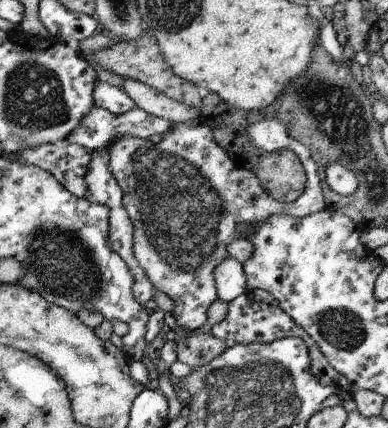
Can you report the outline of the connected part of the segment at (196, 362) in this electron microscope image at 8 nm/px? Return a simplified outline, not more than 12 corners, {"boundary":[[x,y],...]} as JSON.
{"boundary":[[203,330],[172,336],[176,359],[195,369],[229,346]]}

